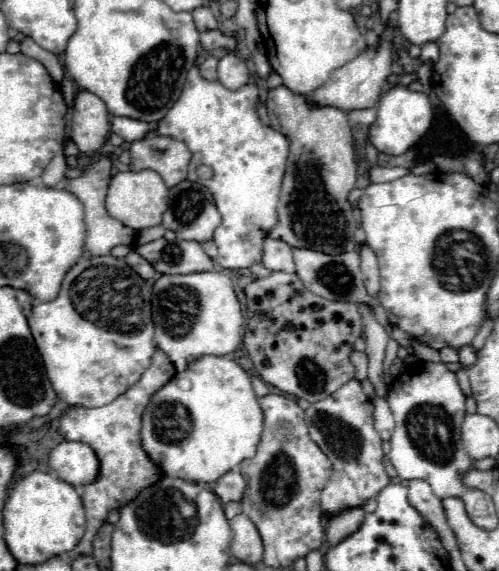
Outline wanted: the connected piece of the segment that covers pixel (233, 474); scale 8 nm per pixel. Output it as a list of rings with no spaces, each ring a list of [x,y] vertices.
[[[230,470],[230,472],[226,472],[220,480],[216,480],[216,482],[212,484],[212,490],[216,492],[216,496],[218,496],[224,504],[234,502],[234,500],[238,502],[238,500],[242,500],[242,496],[244,496],[246,482],[244,482],[244,478],[240,476],[238,470]]]

